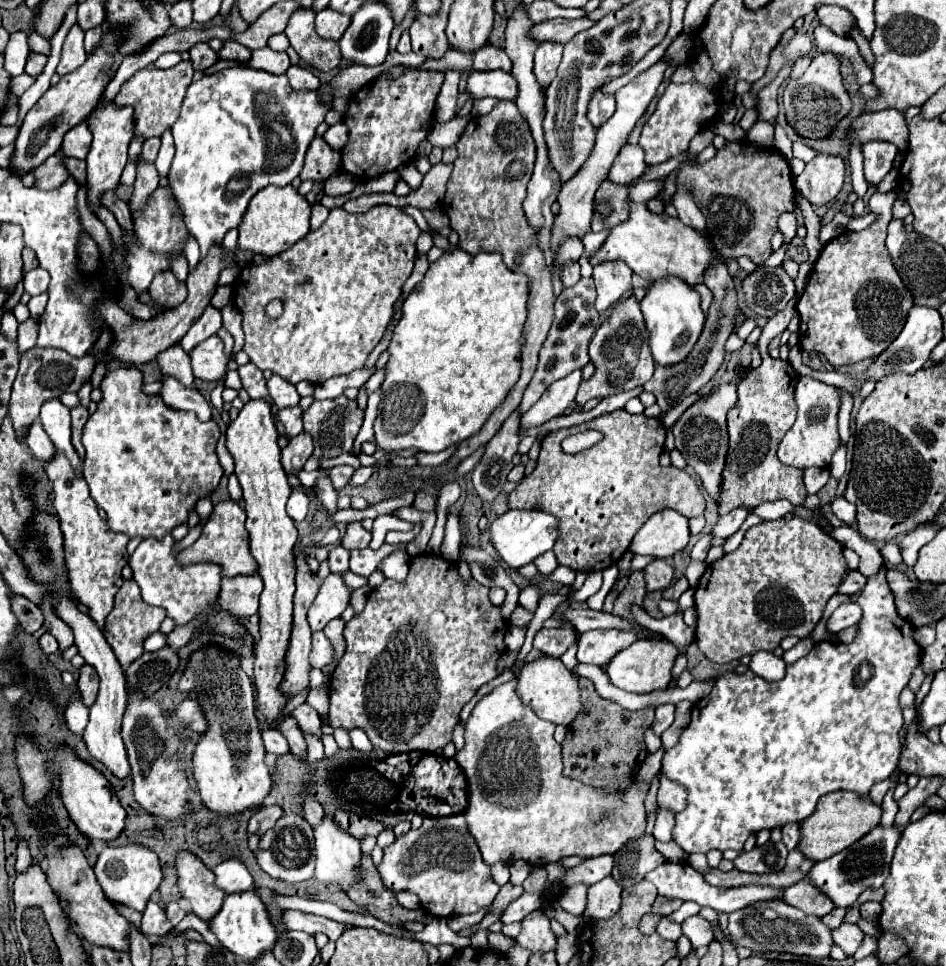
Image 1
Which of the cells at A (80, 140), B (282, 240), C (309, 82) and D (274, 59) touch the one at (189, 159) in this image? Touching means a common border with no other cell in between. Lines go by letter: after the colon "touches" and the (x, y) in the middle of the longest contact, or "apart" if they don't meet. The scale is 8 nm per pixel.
A: apart
B: touches (255, 194)
C: touches (294, 88)
D: touches (265, 70)

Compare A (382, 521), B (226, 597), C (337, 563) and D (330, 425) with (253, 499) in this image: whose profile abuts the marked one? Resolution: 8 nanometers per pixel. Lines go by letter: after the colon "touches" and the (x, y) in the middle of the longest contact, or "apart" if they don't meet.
A: apart
B: touches (261, 591)
C: apart
D: apart

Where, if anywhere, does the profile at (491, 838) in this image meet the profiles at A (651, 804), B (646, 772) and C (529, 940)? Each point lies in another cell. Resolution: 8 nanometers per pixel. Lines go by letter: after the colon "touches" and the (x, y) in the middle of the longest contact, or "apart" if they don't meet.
A: touches (644, 801)
B: touches (642, 783)
C: apart

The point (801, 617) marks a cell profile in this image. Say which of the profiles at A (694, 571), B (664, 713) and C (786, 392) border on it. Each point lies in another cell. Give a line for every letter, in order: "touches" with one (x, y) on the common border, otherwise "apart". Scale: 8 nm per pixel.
A: touches (701, 577)
B: apart
C: touches (806, 518)

